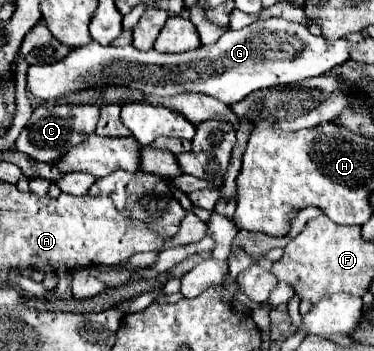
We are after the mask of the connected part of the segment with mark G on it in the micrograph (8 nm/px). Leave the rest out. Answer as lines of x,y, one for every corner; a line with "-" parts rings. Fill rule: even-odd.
268,18
268,20
256,20
250,26
242,30
226,30
216,44
212,46
200,46
190,52
182,54
162,54
156,50
140,52
138,48
130,46
100,46
98,42
92,42
90,46
70,50
66,58
54,62
54,64
32,64
26,72
26,88
28,92
38,100
56,100
70,92
88,90
88,88
102,88
102,86
128,86
132,90
140,90
148,96
176,96
184,92
202,92
208,96
218,98
226,106
240,102
254,90
278,86
278,84
292,84
300,82
310,76
322,76
328,70
332,70
338,64
344,64
348,60
350,50
348,40
338,40
332,46
326,44
322,36
312,36
306,24
288,22
284,18

